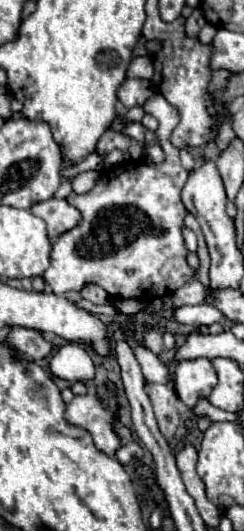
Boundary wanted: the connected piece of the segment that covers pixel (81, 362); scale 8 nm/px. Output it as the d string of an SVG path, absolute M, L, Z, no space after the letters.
M68 343L58 349L50 359L50 369L56 377L66 381L90 381L94 379L94 363L90 355L76 343Z

